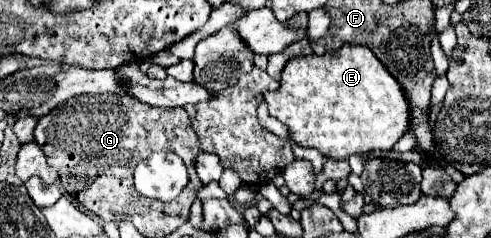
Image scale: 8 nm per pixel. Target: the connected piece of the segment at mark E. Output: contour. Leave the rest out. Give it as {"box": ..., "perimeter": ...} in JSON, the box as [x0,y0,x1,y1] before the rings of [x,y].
{"box":[264,44,412,160],"perimeter":[[[346,44],[334,54],[288,60],[280,88],[266,92],[264,100],[268,112],[290,128],[298,144],[316,148],[334,160],[370,150],[392,150],[412,124],[412,108],[400,82],[368,46]]]}

